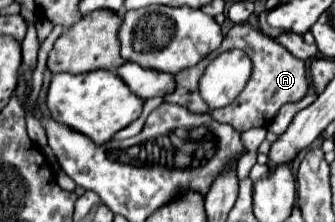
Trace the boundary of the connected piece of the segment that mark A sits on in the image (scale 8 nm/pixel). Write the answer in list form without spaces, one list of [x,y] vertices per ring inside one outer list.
[[[248,23],[234,25],[214,55],[218,55],[220,51],[228,51],[228,49],[240,49],[252,59],[252,75],[248,79],[248,87],[244,87],[236,103],[230,103],[228,107],[222,107],[220,111],[210,111],[216,121],[228,123],[238,131],[268,125],[284,103],[298,101],[306,95],[306,89],[308,89],[306,63],[302,59],[292,57],[276,39],[264,35],[258,27],[252,27]]]

